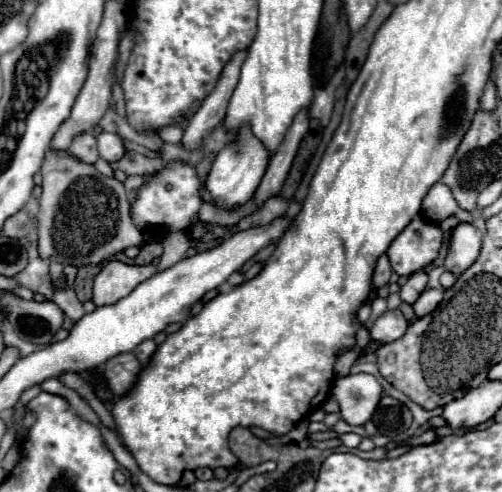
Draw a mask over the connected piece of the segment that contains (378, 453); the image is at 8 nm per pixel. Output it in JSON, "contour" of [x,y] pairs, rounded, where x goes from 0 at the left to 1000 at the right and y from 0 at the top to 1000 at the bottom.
{"contour":[[[675,909],[667,917],[699,917],[703,925],[715,925],[719,933],[767,933],[771,929],[771,917],[763,909],[747,909],[743,917],[731,917],[731,921],[723,921],[719,913],[675,913]]]}

